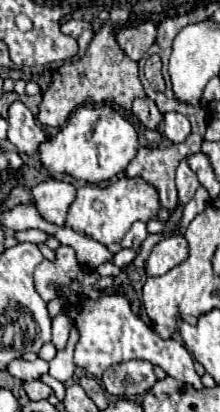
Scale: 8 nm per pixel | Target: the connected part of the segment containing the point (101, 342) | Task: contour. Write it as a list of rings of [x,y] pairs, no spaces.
[[[61,246],[57,252],[57,262],[45,260],[37,270],[35,270],[35,282],[37,282],[37,292],[45,302],[51,302],[55,294],[55,286],[63,288],[63,308],[67,314],[73,318],[73,322],[79,328],[79,344],[75,346],[75,364],[83,370],[87,370],[91,376],[97,380],[115,362],[127,362],[127,360],[149,360],[151,364],[161,366],[167,376],[181,380],[195,390],[203,388],[201,378],[197,376],[193,368],[193,356],[185,350],[183,344],[175,340],[163,340],[153,332],[149,324],[145,324],[139,316],[131,312],[131,306],[127,298],[119,294],[105,294],[93,288],[95,280],[99,274],[91,268],[85,268],[83,264],[77,262],[73,248]]]

